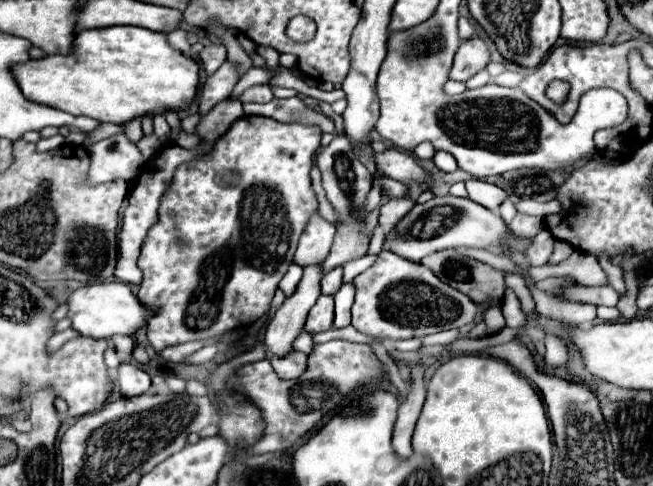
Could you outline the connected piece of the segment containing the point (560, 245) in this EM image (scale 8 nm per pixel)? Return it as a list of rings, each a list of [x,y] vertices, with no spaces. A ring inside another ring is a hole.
[[[555,241],[555,251],[553,251],[549,263],[559,263],[559,261],[567,259],[573,251],[575,251],[573,245],[569,245],[569,243],[565,243],[565,241]]]

